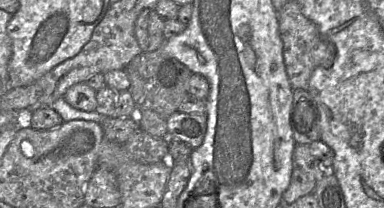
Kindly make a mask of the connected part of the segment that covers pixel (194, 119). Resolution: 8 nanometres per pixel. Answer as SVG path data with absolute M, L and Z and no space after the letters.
M175 112L166 118L168 140L179 140L191 149L198 148L207 130L207 116L203 114Z

